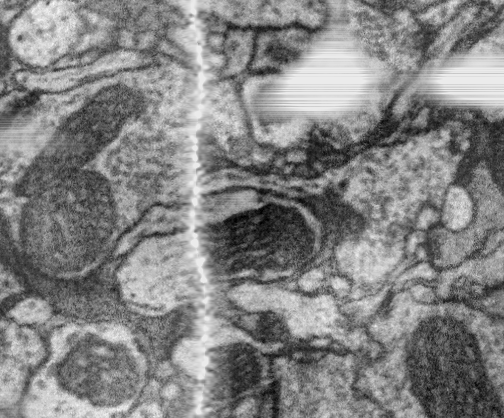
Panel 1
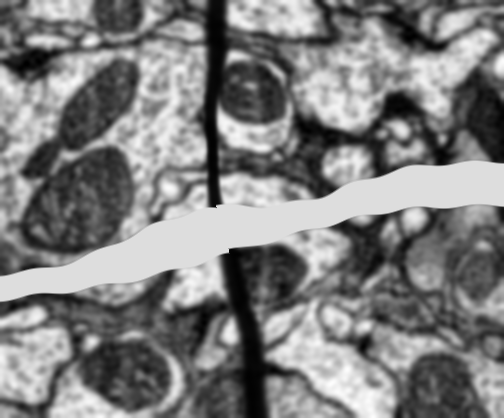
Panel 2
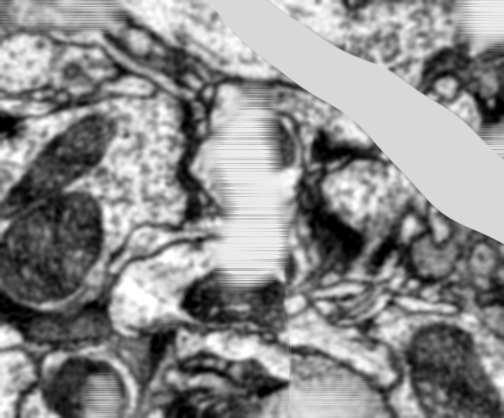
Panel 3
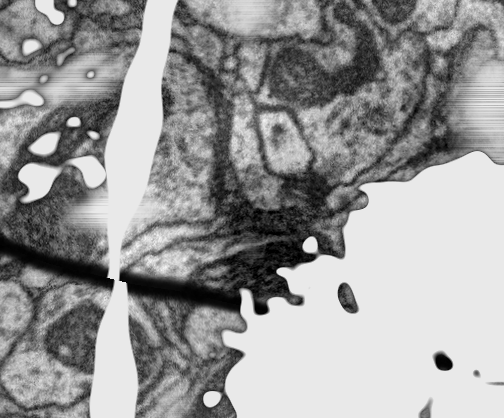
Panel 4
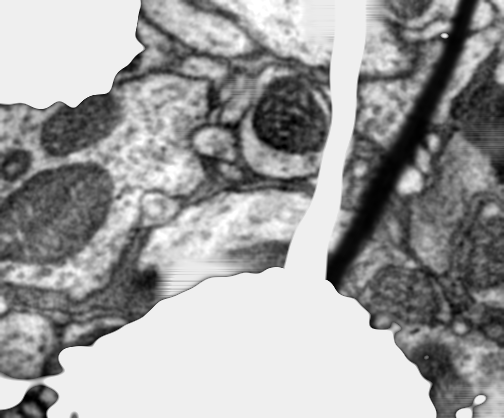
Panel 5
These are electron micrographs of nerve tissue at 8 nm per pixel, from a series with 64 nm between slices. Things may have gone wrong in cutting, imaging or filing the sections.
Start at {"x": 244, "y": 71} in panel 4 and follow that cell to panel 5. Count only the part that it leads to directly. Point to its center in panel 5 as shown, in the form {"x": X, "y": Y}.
{"x": 237, "y": 107}

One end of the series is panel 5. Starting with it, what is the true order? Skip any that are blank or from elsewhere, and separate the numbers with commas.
5, 2, 3, 1, 4

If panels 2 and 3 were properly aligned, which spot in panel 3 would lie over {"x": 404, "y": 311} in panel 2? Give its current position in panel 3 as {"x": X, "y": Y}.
{"x": 409, "y": 297}

